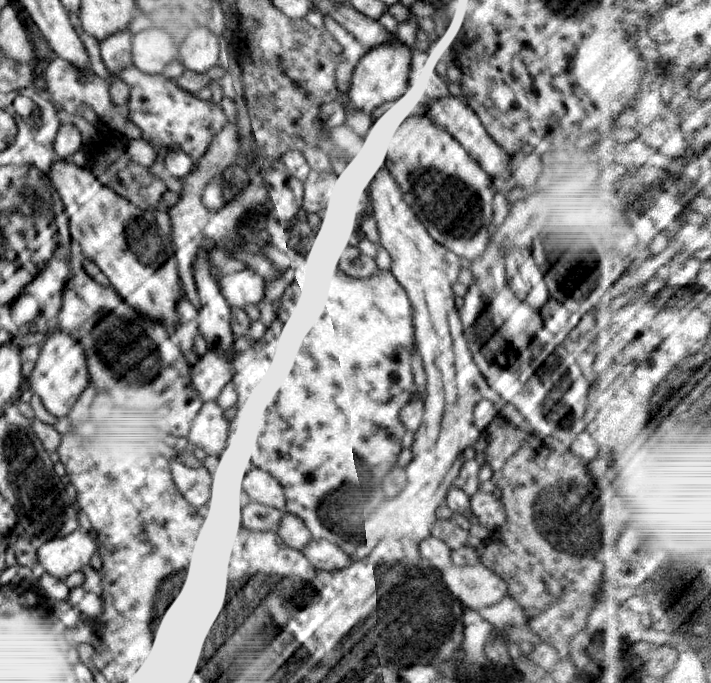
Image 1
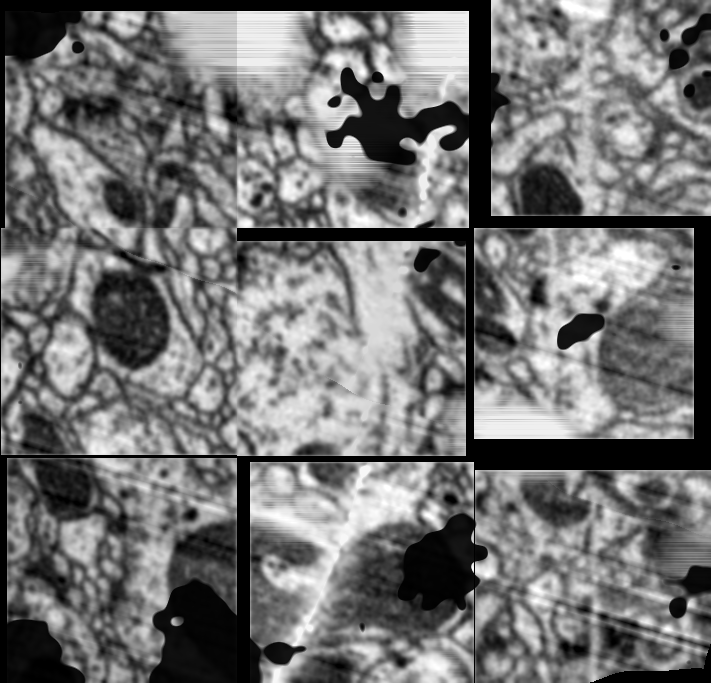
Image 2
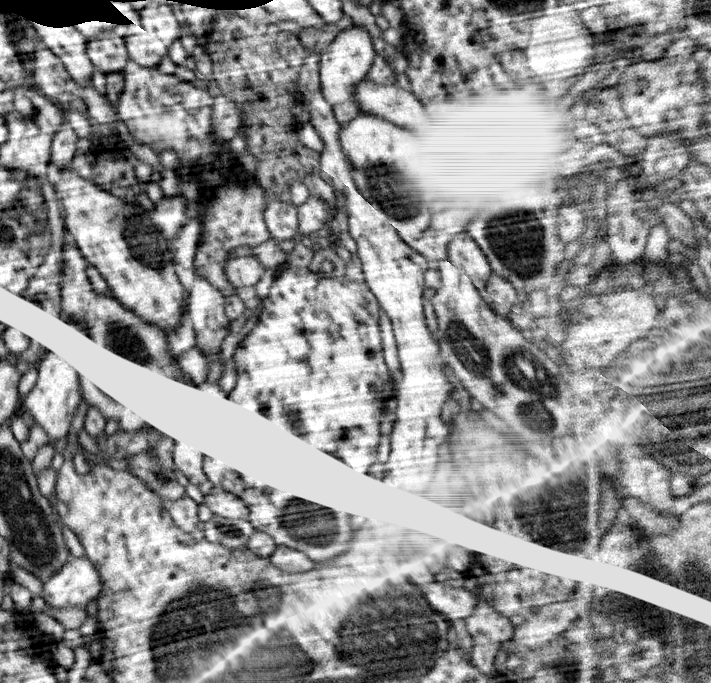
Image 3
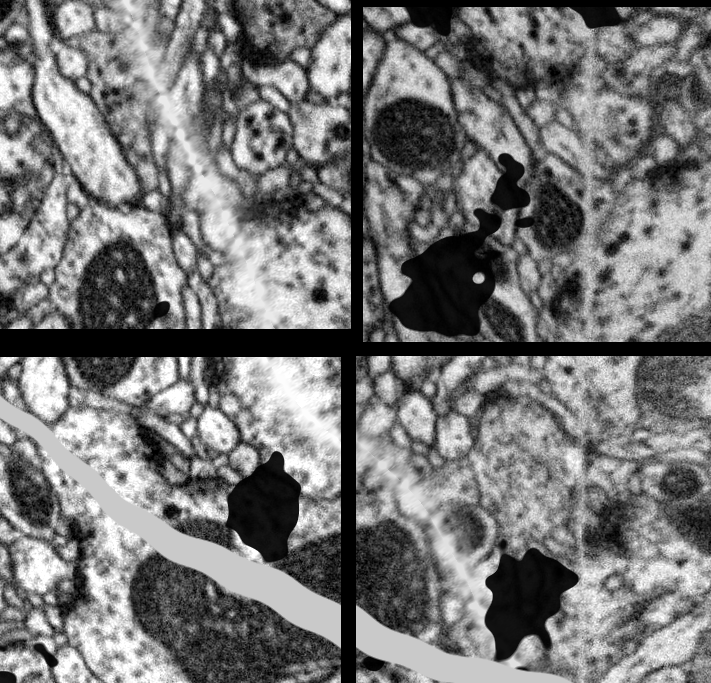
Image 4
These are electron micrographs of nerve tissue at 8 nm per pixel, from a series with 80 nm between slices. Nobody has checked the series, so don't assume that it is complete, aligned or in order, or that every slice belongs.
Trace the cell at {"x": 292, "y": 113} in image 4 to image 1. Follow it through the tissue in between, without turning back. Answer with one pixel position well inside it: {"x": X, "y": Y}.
{"x": 321, "y": 190}

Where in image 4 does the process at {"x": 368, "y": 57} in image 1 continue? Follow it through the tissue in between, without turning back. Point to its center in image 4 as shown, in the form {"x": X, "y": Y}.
{"x": 336, "y": 56}

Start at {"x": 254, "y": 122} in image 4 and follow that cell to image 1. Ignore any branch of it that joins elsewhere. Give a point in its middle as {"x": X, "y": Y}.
{"x": 281, "y": 193}

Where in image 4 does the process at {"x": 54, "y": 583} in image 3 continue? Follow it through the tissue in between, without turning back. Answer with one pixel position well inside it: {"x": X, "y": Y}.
{"x": 38, "y": 569}

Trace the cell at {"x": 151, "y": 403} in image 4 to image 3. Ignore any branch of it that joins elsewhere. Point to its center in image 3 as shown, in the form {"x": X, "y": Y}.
{"x": 189, "y": 453}

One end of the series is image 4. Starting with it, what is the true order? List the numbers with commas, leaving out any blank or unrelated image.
4, 2, 1, 3

